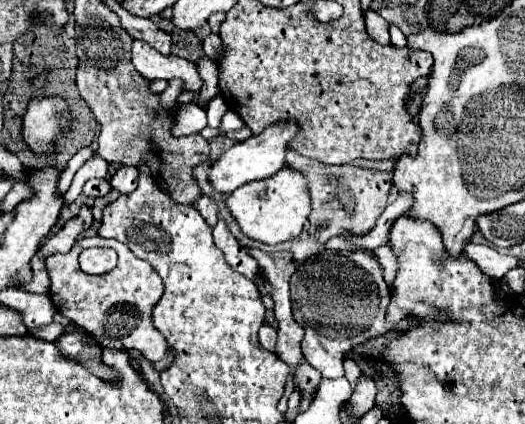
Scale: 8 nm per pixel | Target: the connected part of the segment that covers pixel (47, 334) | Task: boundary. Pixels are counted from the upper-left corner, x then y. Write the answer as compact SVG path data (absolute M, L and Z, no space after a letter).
M51 323L47 327L39 327L39 329L27 329L27 335L31 337L39 337L41 341L55 341L59 335L63 335L65 327L59 323Z

